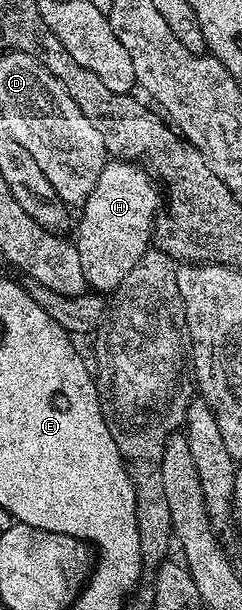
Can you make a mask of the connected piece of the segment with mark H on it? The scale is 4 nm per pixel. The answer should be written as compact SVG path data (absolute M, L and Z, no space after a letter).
M113 158L105 162L102 173L98 177L98 185L90 193L90 197L79 208L80 220L75 220L76 236L74 242L78 249L78 261L82 261L82 273L85 284L96 293L112 293L120 286L120 282L138 265L138 261L150 250L152 229L156 226L156 216L162 207L162 195L151 175L138 163L127 159Z

